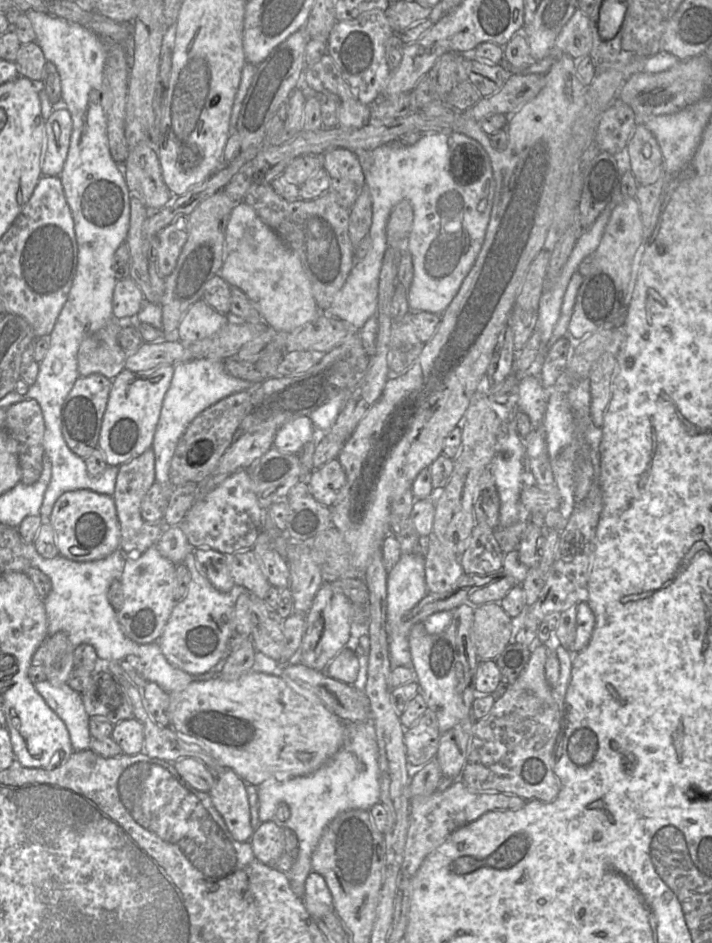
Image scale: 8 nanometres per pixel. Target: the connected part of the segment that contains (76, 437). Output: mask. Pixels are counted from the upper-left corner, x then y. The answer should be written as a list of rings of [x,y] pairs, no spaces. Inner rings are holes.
[[[101,374],[79,376],[63,402],[61,410],[62,435],[70,450],[83,459],[98,448],[98,438],[111,386],[112,381]]]

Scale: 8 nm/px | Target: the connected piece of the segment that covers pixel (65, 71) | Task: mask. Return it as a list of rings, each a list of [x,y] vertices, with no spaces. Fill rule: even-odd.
[[[35,10],[24,12],[32,22],[36,33],[36,43],[41,47],[47,61],[52,62],[60,75],[62,99],[67,106],[80,102],[79,108],[101,110],[102,98],[97,96],[104,84],[104,65],[106,60],[106,42],[84,26],[67,21],[48,13]]]

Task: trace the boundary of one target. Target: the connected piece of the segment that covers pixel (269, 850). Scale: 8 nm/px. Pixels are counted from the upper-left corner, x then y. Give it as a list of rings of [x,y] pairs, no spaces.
[[[272,820],[261,823],[254,831],[250,844],[255,857],[274,868],[278,859],[285,853],[283,828]]]

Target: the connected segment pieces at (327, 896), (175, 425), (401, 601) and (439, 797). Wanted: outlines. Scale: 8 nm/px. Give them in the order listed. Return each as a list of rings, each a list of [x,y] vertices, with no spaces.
[[[311,871],[305,881],[303,903],[312,918],[334,912],[333,898],[322,875]]]
[[[195,359],[174,366],[172,380],[163,400],[152,443],[155,455],[155,482],[167,490],[168,501],[175,487],[169,478],[171,459],[177,443],[188,425],[205,409],[223,398],[241,391],[252,392],[257,385],[259,384],[230,375],[222,360]]]
[[[422,553],[403,554],[388,573],[387,583],[387,634],[391,669],[412,667],[409,635],[403,634],[402,620],[428,593],[425,580],[425,558]]]
[[[457,779],[444,791],[429,796],[411,798],[411,812],[407,832],[401,874],[413,877],[424,859],[437,849],[455,830],[477,820],[487,812],[519,809],[526,800],[515,794],[479,793],[471,791],[461,779]]]

